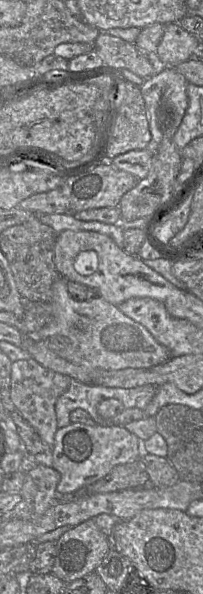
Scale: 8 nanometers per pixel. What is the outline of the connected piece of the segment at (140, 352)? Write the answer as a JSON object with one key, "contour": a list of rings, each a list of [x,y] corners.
{"contour":[[[60,277],[52,285],[52,298],[50,301],[51,303],[50,322],[46,324],[45,326],[43,326],[37,333],[26,333],[26,334],[35,334],[35,336],[40,338],[47,345],[49,349],[51,349],[57,355],[68,360],[71,363],[74,363],[80,366],[101,368],[104,370],[122,370],[122,369],[127,369],[127,368],[131,368],[131,369],[151,368],[151,367],[161,365],[171,358],[171,354],[165,346],[163,346],[158,341],[156,341],[153,335],[143,325],[127,317],[118,308],[118,306],[107,302],[105,299],[103,299],[100,296],[97,296],[96,298],[87,300],[87,301],[75,300],[68,292],[67,281],[68,280],[66,280],[65,278]]]}

